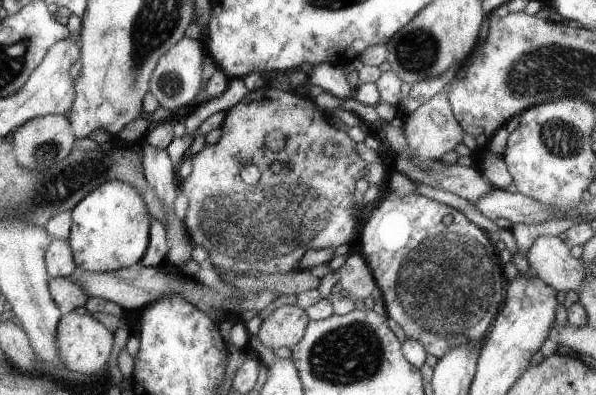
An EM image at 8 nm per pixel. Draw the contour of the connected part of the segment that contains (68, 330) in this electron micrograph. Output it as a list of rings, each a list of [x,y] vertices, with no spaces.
[[[71,311],[63,314],[57,326],[57,348],[65,368],[72,372],[87,374],[87,376],[95,374],[107,364],[111,346],[113,346],[113,334],[107,330],[104,323],[93,318],[89,312],[79,314],[77,311]]]

